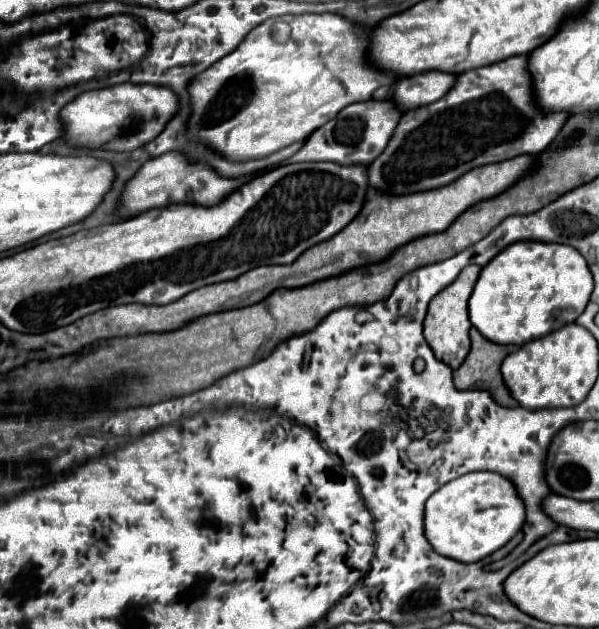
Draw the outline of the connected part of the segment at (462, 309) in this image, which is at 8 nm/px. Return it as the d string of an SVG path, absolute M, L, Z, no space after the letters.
M476 264L466 266L450 286L446 286L442 292L438 292L430 300L428 314L426 314L426 320L424 320L424 338L426 338L428 346L432 348L434 356L440 362L448 364L454 370L464 362L464 358L466 358L466 354L470 350L468 330L470 330L472 324L468 320L468 298L472 294L472 288L474 288L478 276L480 276L480 270L482 268L476 266Z

